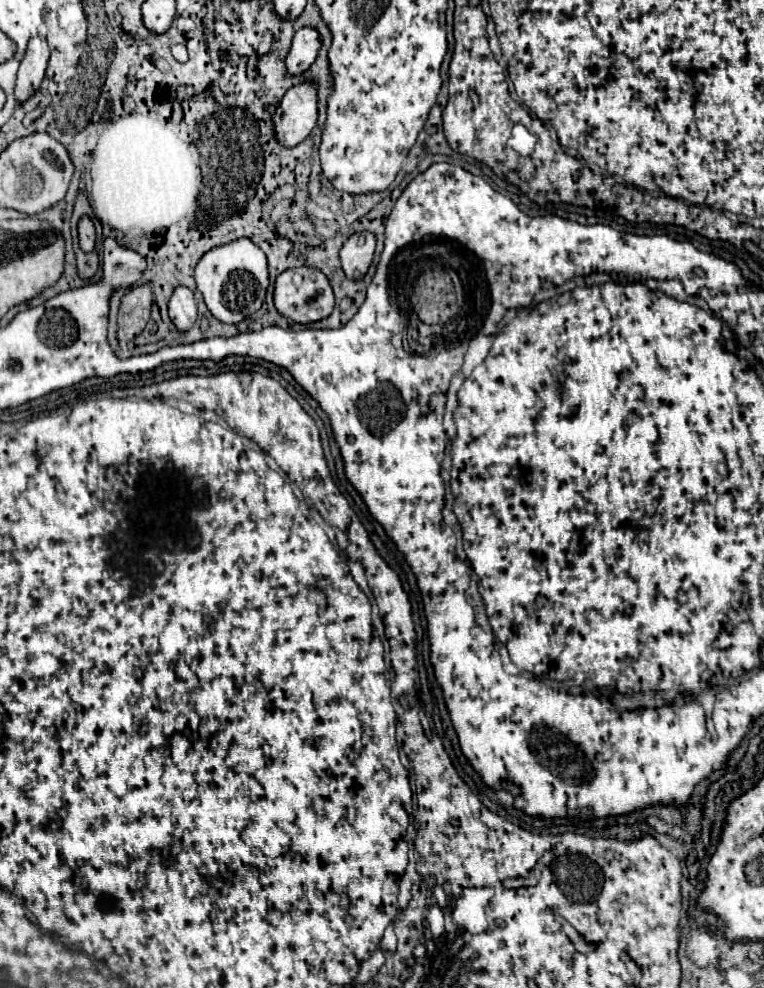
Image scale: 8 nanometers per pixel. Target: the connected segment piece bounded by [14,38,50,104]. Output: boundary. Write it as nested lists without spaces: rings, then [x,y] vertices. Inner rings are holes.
[[[32,38],[26,50],[26,56],[20,64],[18,70],[18,80],[16,80],[16,88],[14,88],[14,96],[16,102],[22,104],[26,102],[42,84],[44,78],[44,70],[48,66],[48,44],[44,38]]]

